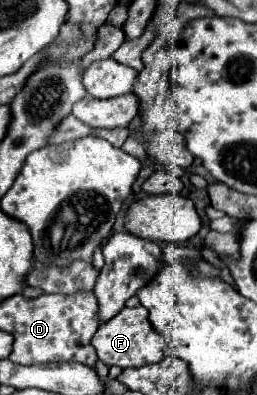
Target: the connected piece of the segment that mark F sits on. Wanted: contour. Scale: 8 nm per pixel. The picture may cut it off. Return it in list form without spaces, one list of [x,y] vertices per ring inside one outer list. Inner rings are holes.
[[[136,306],[136,308],[122,308],[108,322],[102,322],[92,338],[92,346],[96,348],[98,358],[106,366],[130,368],[130,366],[146,366],[146,364],[160,362],[164,358],[164,350],[168,344],[164,336],[160,336],[148,322],[148,310]]]

